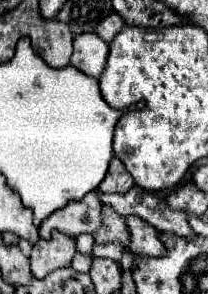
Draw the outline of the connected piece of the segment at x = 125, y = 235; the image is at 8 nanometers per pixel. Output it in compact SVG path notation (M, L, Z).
M103 206L101 208L101 218L103 218L103 226L97 232L93 232L95 242L105 244L105 242L117 240L117 242L123 242L127 246L129 244L129 232L125 230L123 216L119 216L113 208Z

